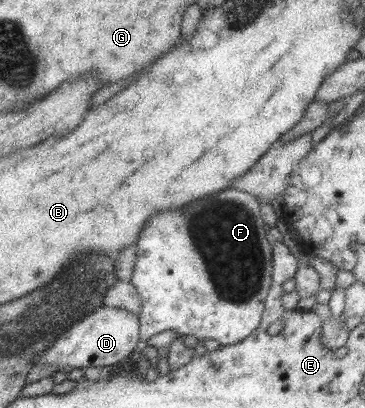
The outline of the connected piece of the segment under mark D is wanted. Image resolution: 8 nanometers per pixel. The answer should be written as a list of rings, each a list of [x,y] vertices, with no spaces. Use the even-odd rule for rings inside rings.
[[[99,306],[97,310],[77,318],[65,327],[39,356],[34,356],[32,366],[40,362],[57,365],[59,370],[87,368],[88,366],[108,366],[125,360],[138,341],[138,318],[122,308]]]

